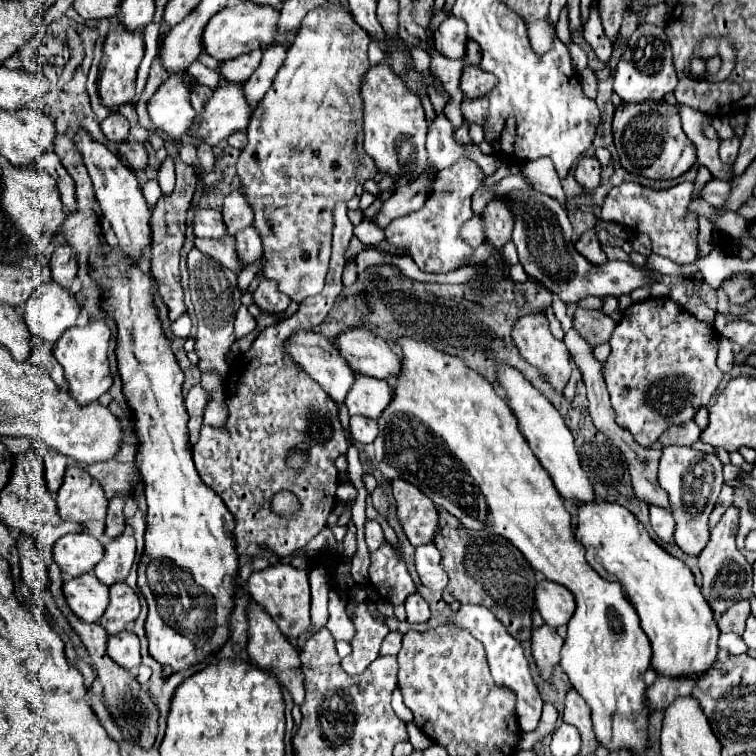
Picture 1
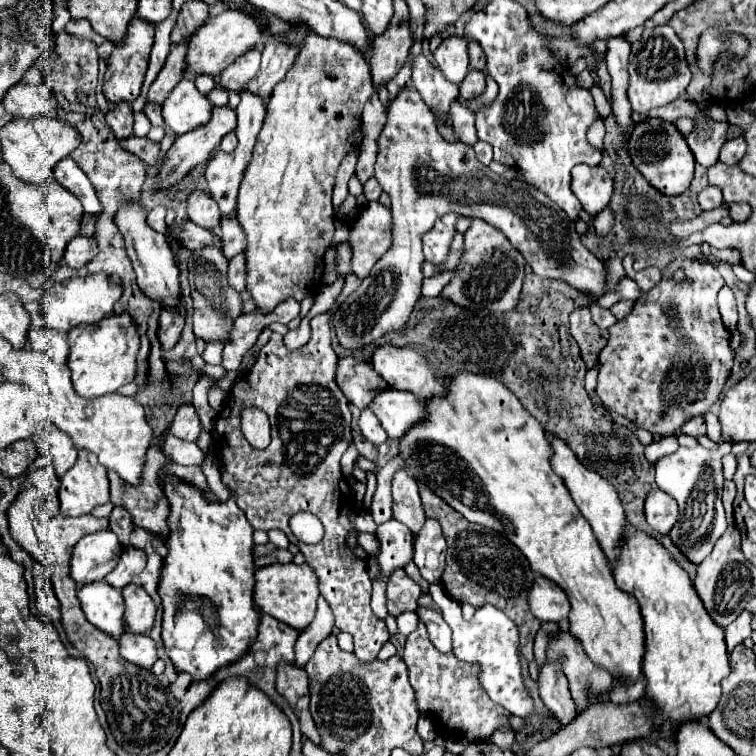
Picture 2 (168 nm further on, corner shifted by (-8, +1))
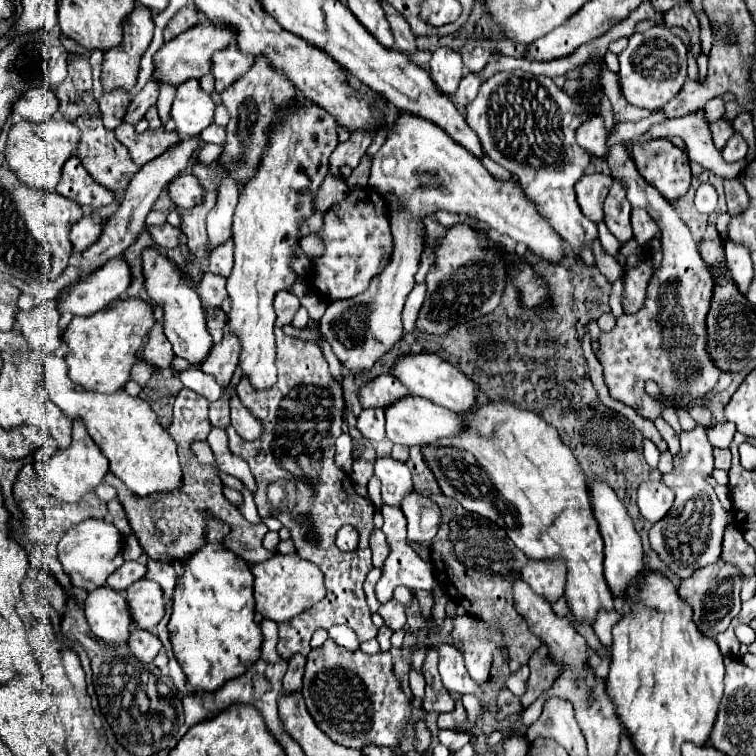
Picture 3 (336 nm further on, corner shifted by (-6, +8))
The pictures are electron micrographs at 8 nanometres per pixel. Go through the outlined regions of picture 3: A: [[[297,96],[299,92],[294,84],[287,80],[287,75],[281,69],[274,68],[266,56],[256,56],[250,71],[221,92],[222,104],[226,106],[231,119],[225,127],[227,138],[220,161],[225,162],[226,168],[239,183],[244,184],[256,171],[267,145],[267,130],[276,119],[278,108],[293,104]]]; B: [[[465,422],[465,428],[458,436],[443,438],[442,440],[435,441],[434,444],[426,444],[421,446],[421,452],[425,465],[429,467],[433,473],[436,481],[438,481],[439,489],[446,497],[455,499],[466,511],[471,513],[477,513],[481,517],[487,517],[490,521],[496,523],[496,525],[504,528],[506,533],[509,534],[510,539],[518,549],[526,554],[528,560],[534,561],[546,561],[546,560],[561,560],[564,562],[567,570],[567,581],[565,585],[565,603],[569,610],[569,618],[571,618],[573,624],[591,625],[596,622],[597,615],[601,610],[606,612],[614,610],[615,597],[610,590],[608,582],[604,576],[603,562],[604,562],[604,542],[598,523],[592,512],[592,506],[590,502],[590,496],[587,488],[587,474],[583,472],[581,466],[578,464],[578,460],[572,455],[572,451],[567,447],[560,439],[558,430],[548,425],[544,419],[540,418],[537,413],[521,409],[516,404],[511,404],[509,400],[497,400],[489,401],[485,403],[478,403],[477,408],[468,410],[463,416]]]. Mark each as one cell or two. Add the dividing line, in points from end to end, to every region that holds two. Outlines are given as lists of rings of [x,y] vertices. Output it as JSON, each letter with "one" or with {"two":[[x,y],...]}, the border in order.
{"A":"one","B":"one"}

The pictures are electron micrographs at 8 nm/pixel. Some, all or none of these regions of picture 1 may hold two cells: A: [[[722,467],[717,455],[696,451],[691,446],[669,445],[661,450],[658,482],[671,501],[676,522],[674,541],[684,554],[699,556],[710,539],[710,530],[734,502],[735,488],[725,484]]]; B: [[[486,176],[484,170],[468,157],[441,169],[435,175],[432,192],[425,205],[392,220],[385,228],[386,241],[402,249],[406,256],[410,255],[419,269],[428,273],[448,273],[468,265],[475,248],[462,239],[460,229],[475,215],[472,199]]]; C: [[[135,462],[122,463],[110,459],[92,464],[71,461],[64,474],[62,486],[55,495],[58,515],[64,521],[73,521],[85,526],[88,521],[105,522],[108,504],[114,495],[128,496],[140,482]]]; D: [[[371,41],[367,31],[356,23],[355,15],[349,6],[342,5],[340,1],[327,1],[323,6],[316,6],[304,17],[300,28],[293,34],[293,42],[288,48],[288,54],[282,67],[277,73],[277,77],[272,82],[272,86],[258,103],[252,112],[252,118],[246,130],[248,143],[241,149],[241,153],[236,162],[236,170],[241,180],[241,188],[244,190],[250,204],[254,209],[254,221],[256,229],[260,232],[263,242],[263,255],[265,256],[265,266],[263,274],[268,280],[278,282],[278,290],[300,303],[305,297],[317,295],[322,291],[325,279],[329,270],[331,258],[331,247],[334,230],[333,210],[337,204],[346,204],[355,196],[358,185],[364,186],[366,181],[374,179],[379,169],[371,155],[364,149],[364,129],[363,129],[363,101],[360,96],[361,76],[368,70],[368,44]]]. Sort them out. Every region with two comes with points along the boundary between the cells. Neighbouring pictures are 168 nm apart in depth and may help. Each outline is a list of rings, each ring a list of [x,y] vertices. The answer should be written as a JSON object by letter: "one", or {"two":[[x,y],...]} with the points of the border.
{"A":{"two":[[724,483],[708,516],[707,526],[709,530]]},"B":"one","C":{"two":[[81,464],[99,484],[108,500]]},"D":"one"}

